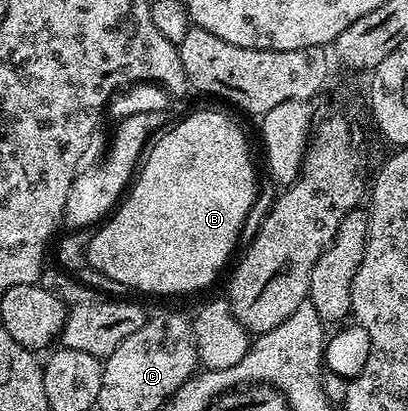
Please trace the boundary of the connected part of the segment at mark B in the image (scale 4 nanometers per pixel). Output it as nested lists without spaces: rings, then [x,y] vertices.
[[[194,111],[187,119],[180,120],[171,131],[165,131],[157,136],[158,140],[153,140],[154,148],[152,143],[148,154],[141,160],[140,170],[128,194],[119,202],[113,214],[97,228],[99,231],[95,230],[91,234],[86,257],[91,268],[95,267],[100,274],[107,275],[112,282],[119,283],[122,287],[135,287],[136,290],[147,291],[150,295],[186,295],[189,291],[204,290],[221,273],[222,266],[229,261],[230,254],[234,251],[234,246],[239,245],[242,226],[256,198],[254,163],[250,160],[250,147],[246,144],[245,133],[222,111]]]

